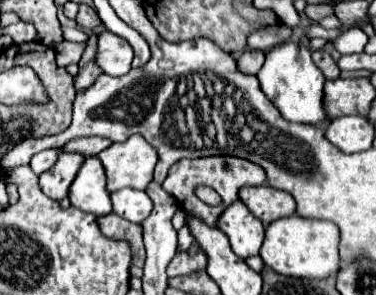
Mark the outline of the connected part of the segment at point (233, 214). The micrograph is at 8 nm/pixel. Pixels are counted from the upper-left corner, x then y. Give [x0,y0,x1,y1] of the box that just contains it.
[217,203,265,259]

